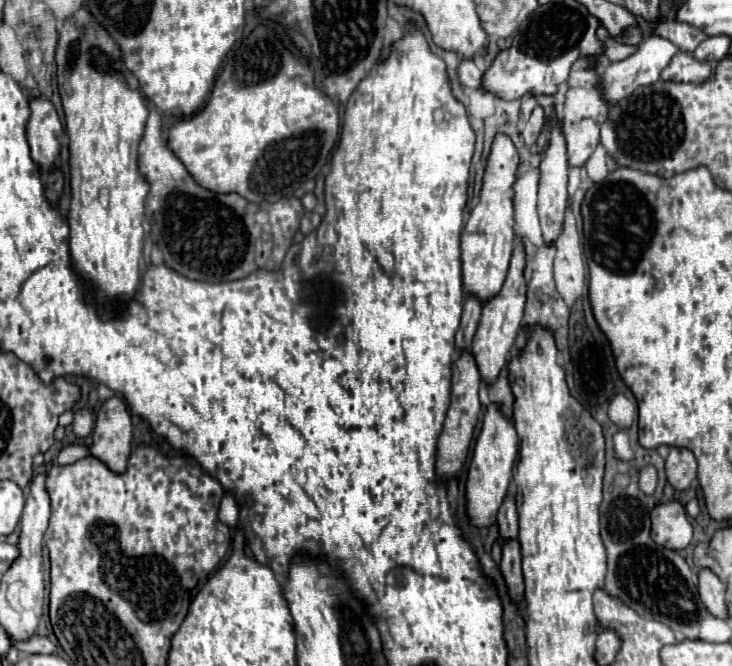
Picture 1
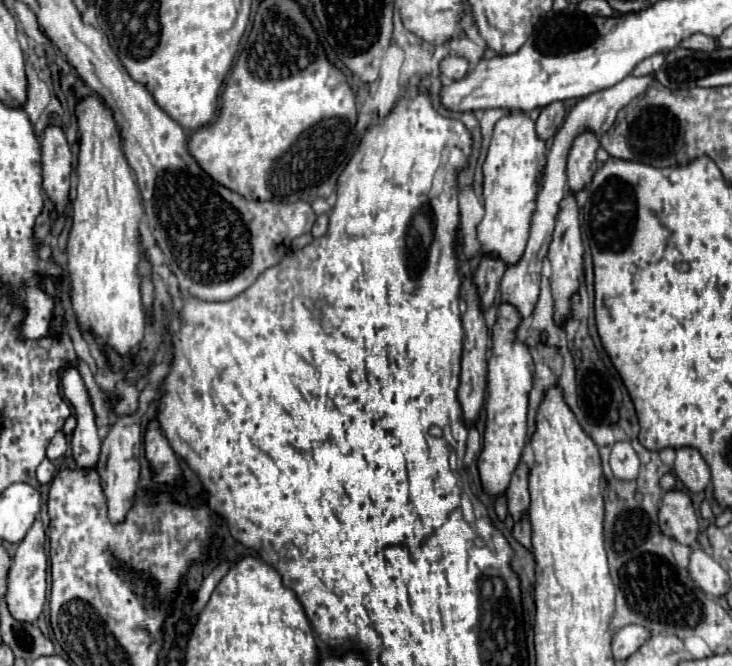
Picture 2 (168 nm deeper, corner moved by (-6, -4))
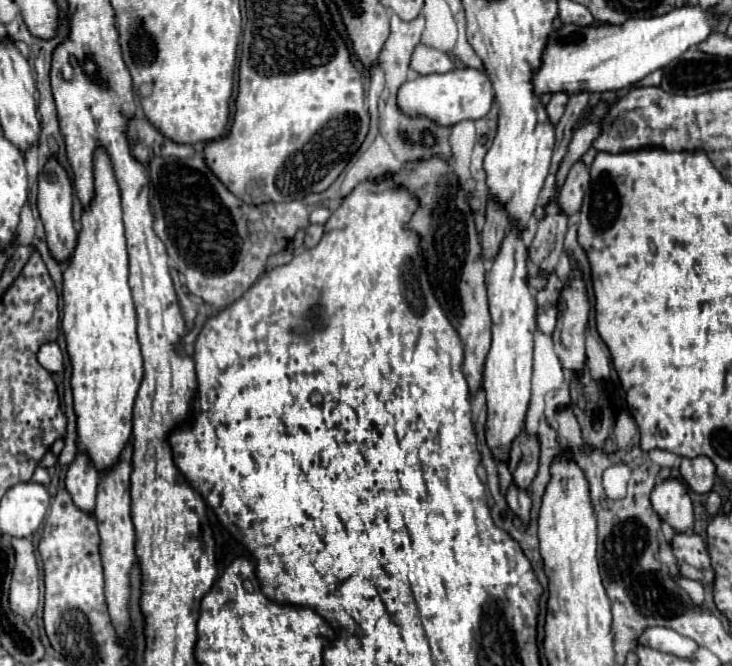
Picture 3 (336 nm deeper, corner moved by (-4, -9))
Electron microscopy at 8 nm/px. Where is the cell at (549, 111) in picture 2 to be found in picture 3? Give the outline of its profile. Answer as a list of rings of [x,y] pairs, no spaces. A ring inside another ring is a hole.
[[[554,93],[554,95],[552,95],[552,99],[550,99],[548,107],[546,107],[546,113],[548,113],[548,117],[550,117],[550,121],[552,121],[554,125],[560,121],[566,103],[568,103],[568,95],[566,95],[566,93]]]

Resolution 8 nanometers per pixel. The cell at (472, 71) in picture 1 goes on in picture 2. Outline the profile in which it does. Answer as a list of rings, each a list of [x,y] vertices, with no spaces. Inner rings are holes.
[[[448,54],[442,62],[440,62],[440,72],[448,78],[448,80],[460,80],[466,72],[468,72],[468,60],[456,54]]]

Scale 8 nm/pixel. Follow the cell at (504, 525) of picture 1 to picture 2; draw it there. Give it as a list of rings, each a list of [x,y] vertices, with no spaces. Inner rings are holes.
[[[520,460],[516,470],[512,472],[512,480],[506,488],[506,498],[508,498],[508,510],[514,520],[518,520],[518,516],[522,516],[522,512],[530,506],[528,466],[524,464],[524,460]]]

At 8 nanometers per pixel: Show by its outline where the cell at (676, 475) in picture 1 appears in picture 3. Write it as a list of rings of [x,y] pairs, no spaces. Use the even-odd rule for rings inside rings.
[[[684,457],[680,463],[680,475],[694,493],[708,493],[714,485],[716,469],[708,457]]]

